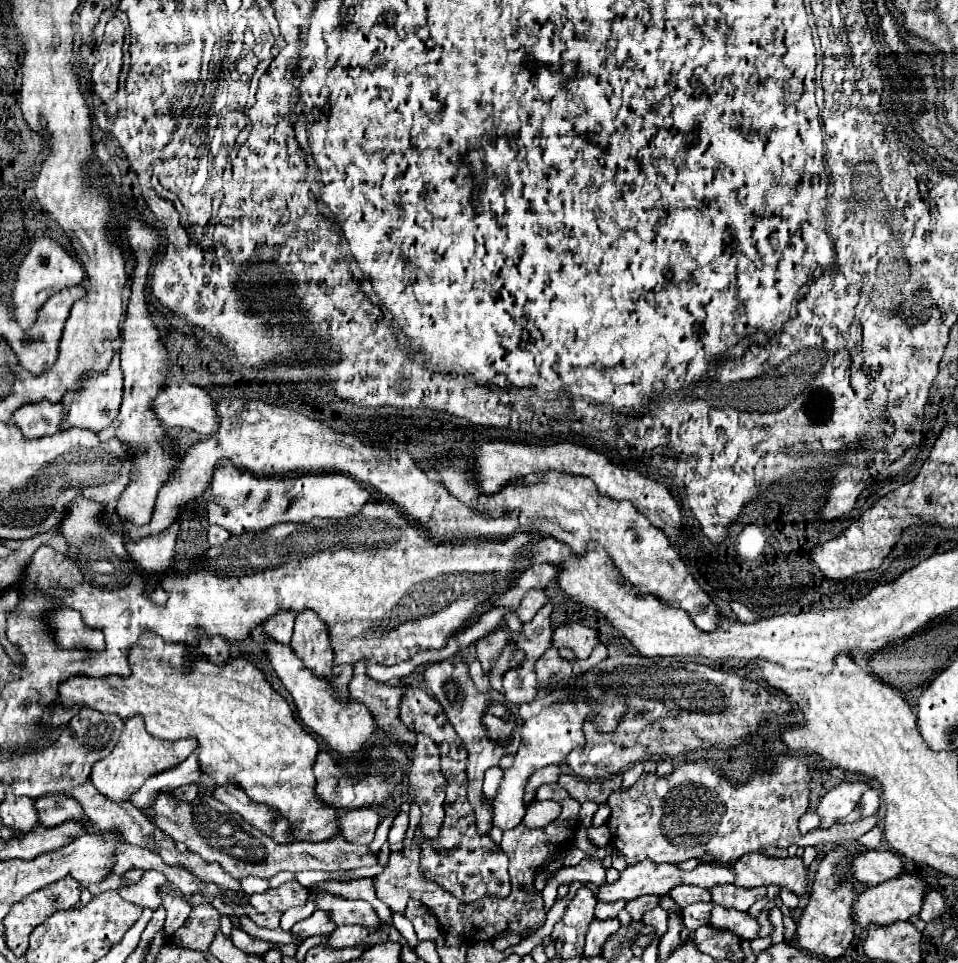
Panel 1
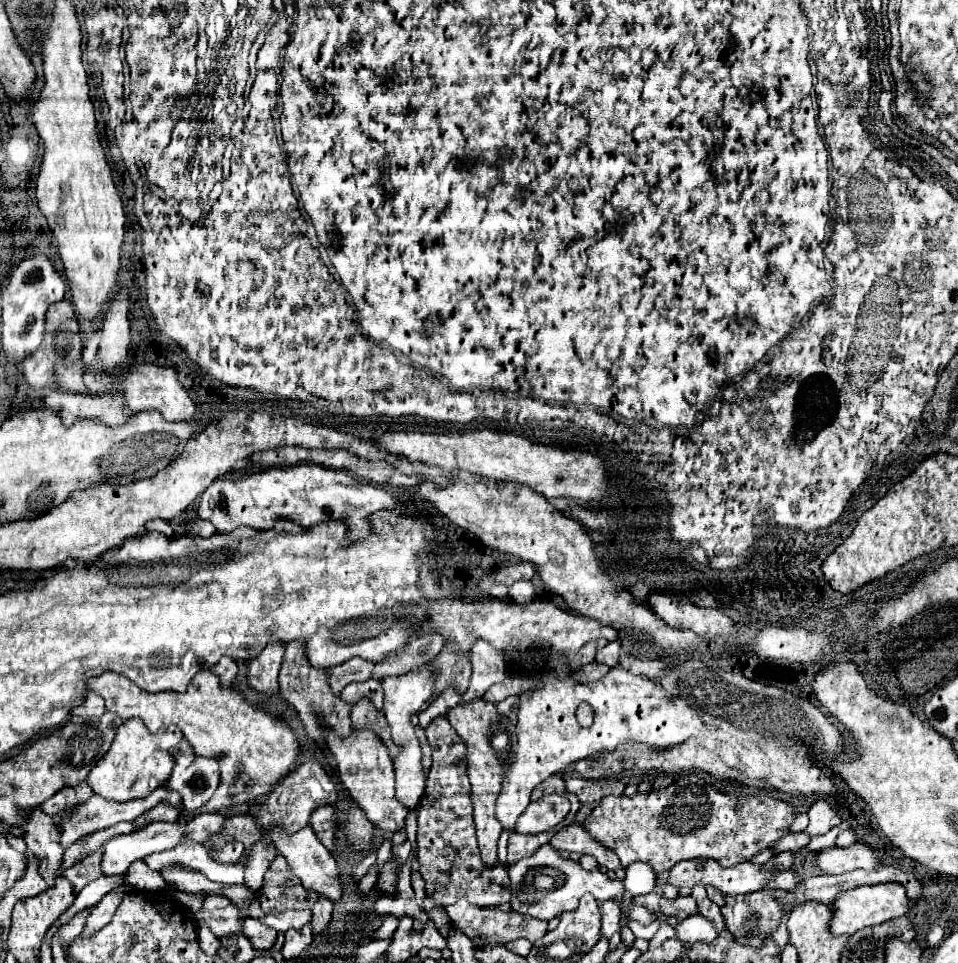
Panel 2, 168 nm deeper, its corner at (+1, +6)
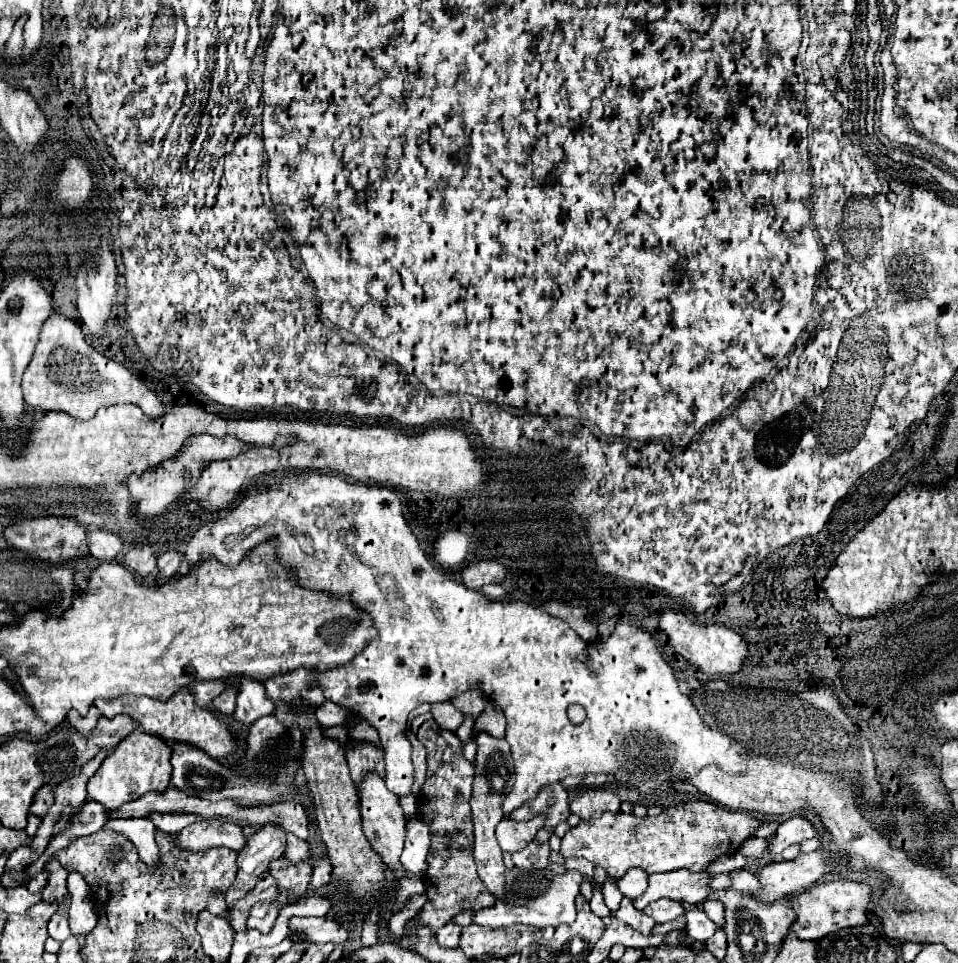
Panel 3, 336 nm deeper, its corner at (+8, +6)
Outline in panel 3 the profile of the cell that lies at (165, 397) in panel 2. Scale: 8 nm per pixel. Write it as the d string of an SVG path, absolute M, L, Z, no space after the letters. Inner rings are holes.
M53 314L41 328L41 338L29 368L23 374L23 396L29 408L39 412L65 412L77 420L91 420L101 406L135 404L149 418L163 414L163 404L127 368L95 352L83 338L81 326L61 314Z

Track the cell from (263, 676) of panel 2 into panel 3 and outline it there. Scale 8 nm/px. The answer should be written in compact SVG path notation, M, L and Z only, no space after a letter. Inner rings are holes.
M241 678L239 682L241 682L241 692L237 696L237 708L233 714L237 722L241 722L243 726L251 726L261 716L275 712L275 706L267 698L261 682L251 678Z

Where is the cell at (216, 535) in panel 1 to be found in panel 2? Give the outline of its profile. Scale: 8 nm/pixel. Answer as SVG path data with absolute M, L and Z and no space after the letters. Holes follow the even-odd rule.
M196 518L196 520L194 520L194 524L192 524L192 528L188 530L188 534L190 534L190 536L202 536L202 538L212 536L212 534L216 534L216 532L218 532L218 530L214 530L214 526L212 526L210 522L200 520L200 518Z

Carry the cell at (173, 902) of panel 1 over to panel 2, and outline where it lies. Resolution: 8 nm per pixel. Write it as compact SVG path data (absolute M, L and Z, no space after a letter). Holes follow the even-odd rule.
M142 860L134 862L134 866L130 866L128 870L128 884L132 884L136 890L152 890L152 892L160 892L166 890L168 884L166 880L160 876L160 872L150 870Z

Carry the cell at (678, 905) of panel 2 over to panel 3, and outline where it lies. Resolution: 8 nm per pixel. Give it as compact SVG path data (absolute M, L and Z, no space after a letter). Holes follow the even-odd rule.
M661 898L661 900L651 902L647 908L643 908L643 914L651 916L659 924L663 924L663 922L669 922L669 920L685 914L685 910L683 910L681 902L675 902L675 900L669 900L669 898Z

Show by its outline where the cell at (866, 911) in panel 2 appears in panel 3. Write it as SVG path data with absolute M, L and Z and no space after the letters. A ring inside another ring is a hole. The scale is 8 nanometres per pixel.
M851 880L819 882L819 884L811 886L809 890L791 898L791 906L797 916L793 922L793 932L801 940L819 940L827 934L833 934L835 930L867 924L869 922L867 906L869 906L871 898L873 898L873 892L867 884L857 884Z

